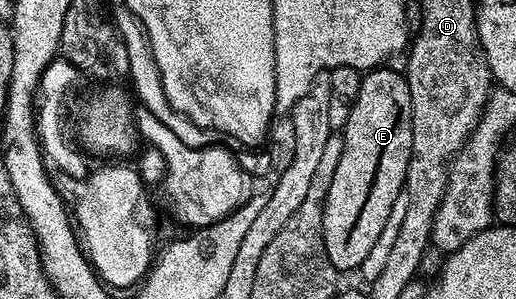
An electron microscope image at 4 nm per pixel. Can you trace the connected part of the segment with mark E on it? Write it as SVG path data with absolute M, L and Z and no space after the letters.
M381 66L363 73L358 90L358 102L354 102L354 110L350 110L350 118L344 123L342 135L342 158L338 158L338 167L334 170L334 178L330 180L330 190L324 199L322 214L322 238L326 246L326 254L336 267L337 273L344 274L359 269L360 264L370 254L374 242L378 242L378 234L382 234L382 226L386 226L386 218L390 218L390 210L394 210L394 202L398 202L398 194L404 190L406 170L412 157L412 115L410 114L410 86L407 75L403 71L395 72L392 66Z

